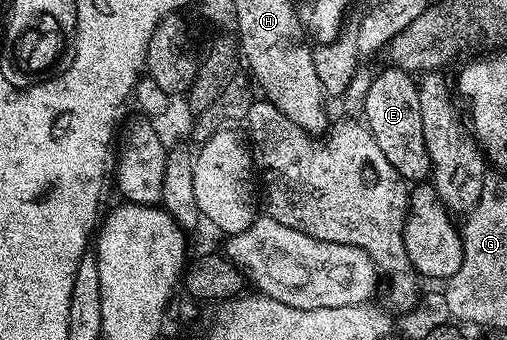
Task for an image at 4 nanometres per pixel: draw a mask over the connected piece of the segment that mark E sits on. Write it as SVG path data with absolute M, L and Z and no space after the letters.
M385 67L365 93L364 124L369 126L375 143L379 143L379 151L387 155L387 163L391 163L391 167L409 183L424 182L431 173L427 147L423 143L418 88L414 74L406 69Z

